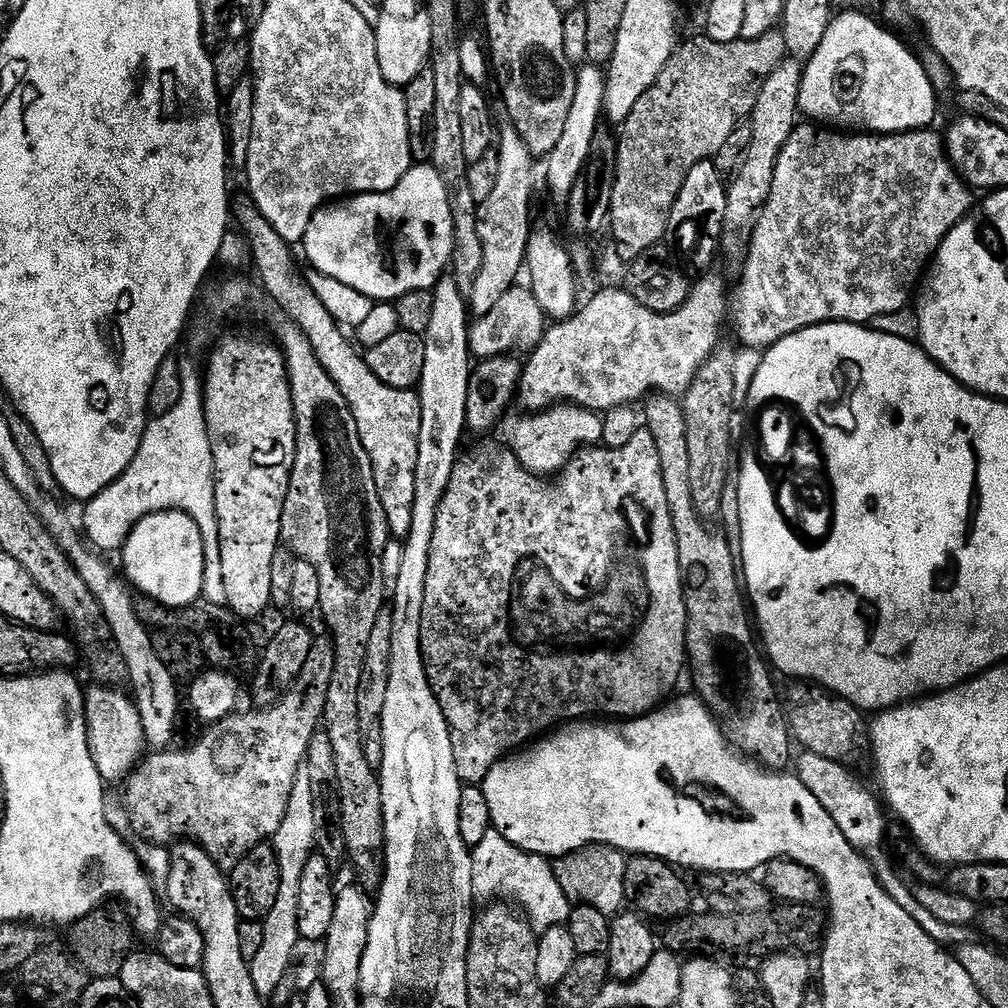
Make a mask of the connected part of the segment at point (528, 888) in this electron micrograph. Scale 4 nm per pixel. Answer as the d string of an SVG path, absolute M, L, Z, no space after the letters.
M489 830L486 838L482 838L482 842L471 849L471 853L473 889L480 890L497 884L498 887L513 892L520 899L519 907L536 930L567 925L574 905L566 898L564 887L556 877L555 867L545 857L523 852L518 846L506 842L506 838L502 838L502 834L495 830Z

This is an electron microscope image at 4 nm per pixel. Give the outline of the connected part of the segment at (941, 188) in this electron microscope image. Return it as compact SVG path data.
M812 122L801 123L794 129L778 158L772 189L761 211L760 220L756 223L756 231L752 233L752 243L748 246L746 263L743 265L744 277L740 280L740 309L736 312L736 324L741 328L747 345L771 346L783 336L801 332L803 328L813 328L816 324L839 322L868 326L882 314L894 314L909 307L932 257L940 249L940 243L956 224L971 213L968 211L972 208L973 193L948 160L943 139L934 133L932 130L921 130L899 134L845 134Z

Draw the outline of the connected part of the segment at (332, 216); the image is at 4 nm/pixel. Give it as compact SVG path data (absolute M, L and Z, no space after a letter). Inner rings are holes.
M417 163L398 182L398 186L394 186L388 192L366 192L349 196L341 199L339 202L329 203L327 206L321 208L320 211L316 212L302 241L302 249L304 248L305 254L308 255L309 262L312 263L311 267L315 269L315 271L326 274L338 282L346 282L346 286L354 286L354 290L366 294L374 302L395 302L399 300L401 296L405 296L411 292L426 292L435 289L445 273L449 271L452 255L454 254L454 246L455 226L454 215L451 214L450 208L450 194L447 192L445 183L442 182L442 175L438 174L438 170L433 168L431 163Z

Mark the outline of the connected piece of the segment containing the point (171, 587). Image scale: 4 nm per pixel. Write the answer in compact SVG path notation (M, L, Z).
M151 512L134 527L122 549L127 583L165 610L192 607L204 594L204 543L198 526L184 512Z

